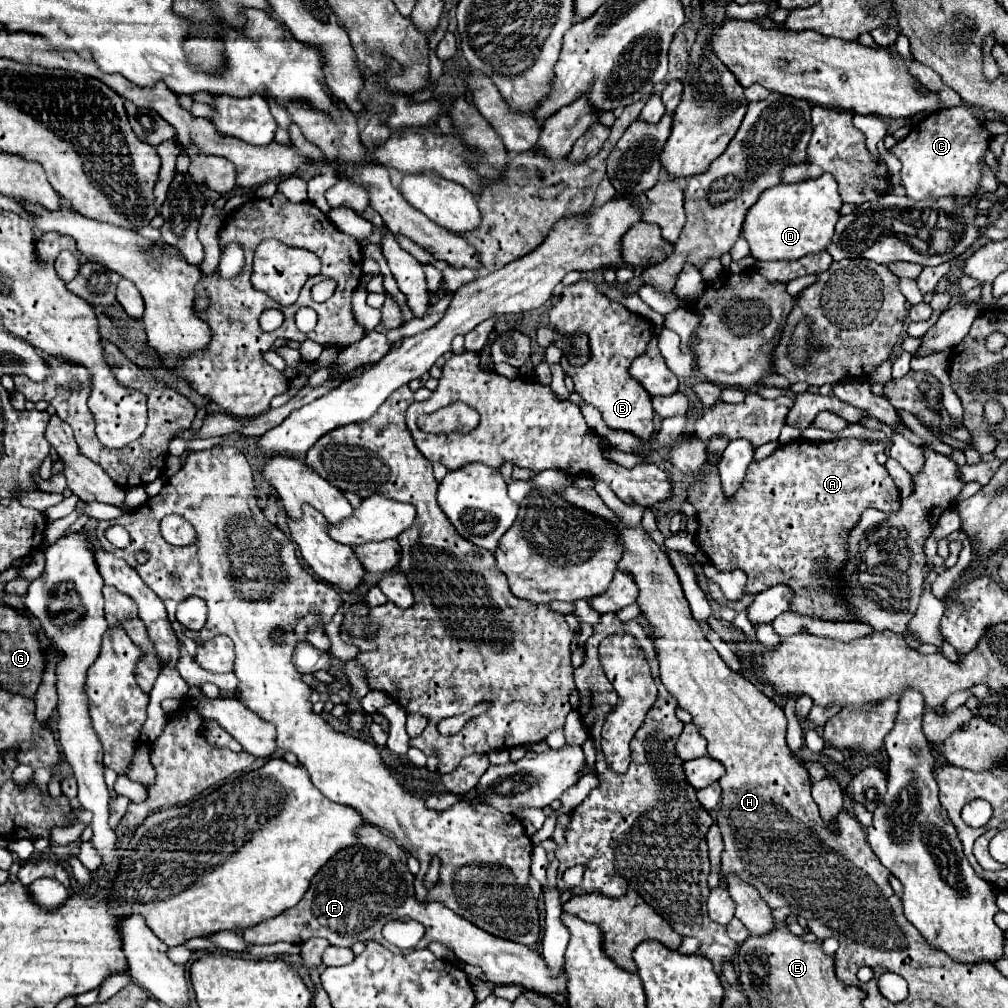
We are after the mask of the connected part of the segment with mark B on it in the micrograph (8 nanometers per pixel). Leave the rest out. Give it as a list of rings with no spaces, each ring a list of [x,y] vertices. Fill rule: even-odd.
[[[578,282],[564,288],[564,294],[550,310],[550,324],[560,330],[562,334],[568,332],[586,332],[590,338],[590,362],[584,366],[570,366],[566,358],[562,358],[562,368],[568,376],[574,380],[574,390],[582,396],[584,402],[592,404],[600,410],[602,420],[612,430],[624,430],[634,434],[642,440],[642,446],[636,450],[636,454],[648,458],[652,454],[652,436],[654,436],[654,410],[650,404],[650,394],[634,382],[634,378],[628,376],[628,368],[636,356],[640,356],[652,334],[654,328],[648,320],[642,316],[630,312],[618,302],[608,300],[602,292],[598,292],[594,282]]]

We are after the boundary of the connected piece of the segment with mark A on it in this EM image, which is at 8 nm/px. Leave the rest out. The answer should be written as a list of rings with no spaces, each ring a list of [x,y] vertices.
[[[712,436],[710,444],[706,446],[706,454],[714,460],[706,462],[702,476],[698,476],[696,484],[688,488],[688,502],[696,508],[698,522],[698,530],[694,534],[696,546],[708,556],[708,560],[712,560],[716,570],[746,572],[748,582],[744,586],[744,594],[760,594],[776,584],[786,584],[792,588],[794,594],[794,598],[790,600],[792,612],[822,620],[852,622],[854,618],[848,614],[850,604],[840,598],[830,598],[836,590],[836,582],[832,580],[838,576],[838,572],[846,566],[850,558],[846,552],[846,534],[852,532],[854,524],[858,524],[862,512],[866,508],[898,512],[900,508],[900,492],[892,476],[876,460],[876,454],[884,450],[884,444],[870,444],[856,438],[834,438],[828,442],[814,444],[806,438],[798,438],[790,444],[778,446],[764,460],[752,462],[746,472],[746,478],[742,480],[742,486],[734,496],[730,496],[730,500],[726,500],[726,494],[722,492],[718,476],[718,458],[722,456],[726,446],[726,436]]]

